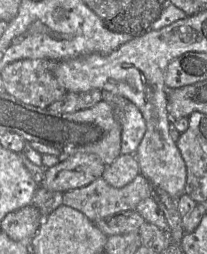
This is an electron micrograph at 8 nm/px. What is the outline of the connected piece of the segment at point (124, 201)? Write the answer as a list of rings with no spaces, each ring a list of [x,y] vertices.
[[[141,174],[121,188],[109,185],[100,177],[87,186],[63,193],[63,205],[82,212],[96,222],[124,211],[135,211],[142,200],[152,197],[153,188]]]

